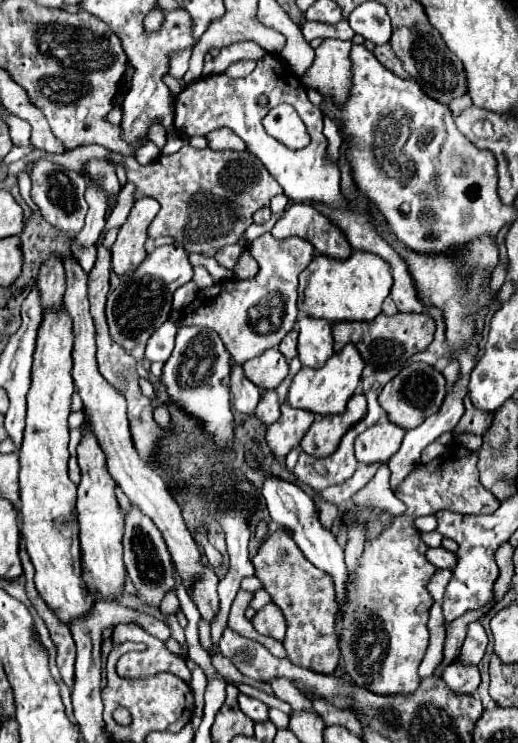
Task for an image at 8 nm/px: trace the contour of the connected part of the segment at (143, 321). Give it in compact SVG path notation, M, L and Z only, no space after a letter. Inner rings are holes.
M164 245L156 247L152 255L148 255L132 277L124 279L120 287L110 291L106 303L106 317L110 335L118 345L122 345L136 361L144 359L144 347L150 335L168 319L172 309L172 295L178 287L192 281L194 267L188 259L188 251L182 245Z

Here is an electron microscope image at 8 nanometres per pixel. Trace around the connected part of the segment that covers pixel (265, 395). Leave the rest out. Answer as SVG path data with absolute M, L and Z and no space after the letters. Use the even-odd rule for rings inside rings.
M262 391L260 403L256 405L254 415L264 423L264 425L272 425L274 421L278 421L280 417L280 401L276 391Z

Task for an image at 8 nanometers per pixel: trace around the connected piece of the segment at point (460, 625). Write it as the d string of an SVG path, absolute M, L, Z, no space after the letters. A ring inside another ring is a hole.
M484 607L484 609L478 609L478 611L468 611L466 615L454 619L454 623L448 623L448 627L446 627L446 643L444 643L444 661L436 669L436 675L440 675L440 671L442 671L442 667L446 663L450 663L450 661L454 661L454 657L458 657L458 653L462 649L462 643L464 643L464 637L466 637L468 623L482 619L488 611L490 611L490 607Z

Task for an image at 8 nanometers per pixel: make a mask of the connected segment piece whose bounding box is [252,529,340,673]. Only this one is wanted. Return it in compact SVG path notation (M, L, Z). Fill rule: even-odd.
M284 529L268 535L258 553L252 559L256 567L256 577L262 581L264 589L270 593L272 601L282 609L286 617L286 637L284 647L288 651L288 659L310 671L318 673L334 673L340 661L338 635L336 635L336 591L330 575L326 571L314 567L292 543L290 535Z

